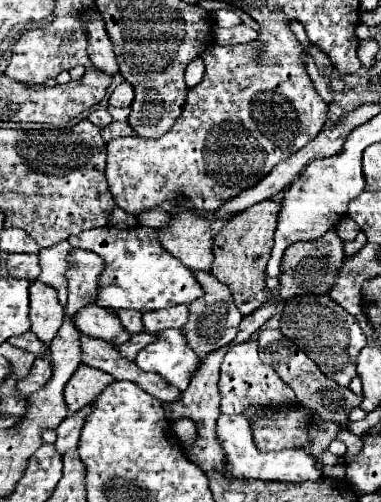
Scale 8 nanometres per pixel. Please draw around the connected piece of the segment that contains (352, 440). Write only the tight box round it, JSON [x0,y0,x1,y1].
[338,429,362,461]

